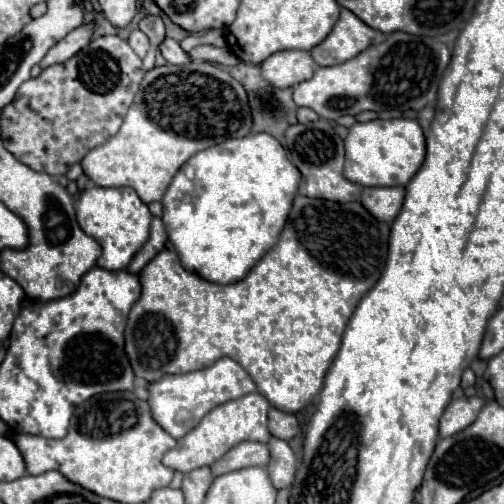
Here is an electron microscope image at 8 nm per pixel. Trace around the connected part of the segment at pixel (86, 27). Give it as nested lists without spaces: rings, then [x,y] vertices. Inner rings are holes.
[[[87,22],[87,24],[81,24],[79,28],[75,28],[73,32],[69,32],[63,40],[59,40],[47,52],[47,56],[41,60],[41,68],[47,68],[51,64],[61,64],[61,62],[69,60],[71,56],[75,56],[81,48],[85,48],[91,42],[95,28],[97,28],[97,22]]]

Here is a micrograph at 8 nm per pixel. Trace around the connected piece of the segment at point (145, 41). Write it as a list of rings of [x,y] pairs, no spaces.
[[[135,28],[135,30],[131,30],[131,34],[129,34],[129,46],[137,52],[137,56],[145,58],[145,54],[147,54],[147,50],[149,50],[149,38],[147,38],[139,28]]]

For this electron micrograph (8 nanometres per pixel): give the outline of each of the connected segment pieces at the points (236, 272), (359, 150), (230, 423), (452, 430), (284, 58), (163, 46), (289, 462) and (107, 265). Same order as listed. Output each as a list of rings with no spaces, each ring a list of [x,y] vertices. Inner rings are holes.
[[[271,134],[229,138],[197,152],[179,168],[161,200],[163,224],[181,266],[215,284],[241,280],[277,242],[299,180],[301,174]]]
[[[417,120],[357,122],[345,138],[345,178],[361,186],[405,186],[425,160],[425,136]]]
[[[245,394],[237,400],[229,400],[217,408],[213,408],[187,436],[183,436],[173,450],[169,450],[163,456],[163,464],[171,470],[177,472],[191,472],[201,466],[211,466],[217,462],[229,448],[237,446],[239,442],[245,440],[255,440],[255,442],[267,442],[269,440],[269,430],[267,430],[267,410],[269,402],[259,394]]]
[[[471,396],[471,398],[457,398],[453,400],[441,420],[439,420],[439,436],[445,438],[445,436],[453,436],[461,430],[465,430],[475,418],[477,418],[477,412],[483,408],[485,400],[477,398],[477,396]]]
[[[303,50],[275,52],[261,64],[263,78],[275,88],[287,88],[303,80],[309,80],[315,68],[317,64],[311,58],[311,52],[303,52]]]
[[[165,38],[165,40],[159,44],[159,52],[161,52],[163,58],[165,58],[167,62],[171,62],[171,64],[183,66],[183,64],[189,62],[189,56],[181,50],[179,42],[175,42],[175,40],[171,40],[171,38]]]
[[[279,438],[269,440],[269,450],[271,450],[271,462],[267,466],[269,476],[273,486],[279,488],[289,488],[293,484],[293,476],[297,472],[297,458],[289,444]]]
[[[89,188],[83,190],[77,202],[77,222],[85,234],[95,238],[103,254],[97,260],[99,268],[105,270],[125,270],[131,258],[145,246],[149,240],[149,226],[151,226],[151,212],[147,204],[139,200],[133,188]]]

